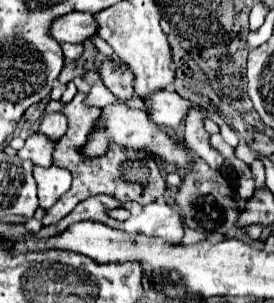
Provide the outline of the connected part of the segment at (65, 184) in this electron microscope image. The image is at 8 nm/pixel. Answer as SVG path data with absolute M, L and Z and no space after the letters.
M49 166L49 168L33 168L33 178L37 182L39 206L49 209L59 198L59 194L65 194L71 184L71 174L63 168Z

